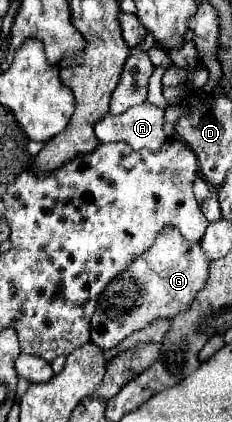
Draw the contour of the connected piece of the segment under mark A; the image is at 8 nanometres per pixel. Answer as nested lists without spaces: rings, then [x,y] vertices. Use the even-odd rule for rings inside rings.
[[[144,102],[124,114],[106,114],[94,124],[101,143],[124,142],[132,150],[160,150],[168,136],[164,132],[164,110]]]

